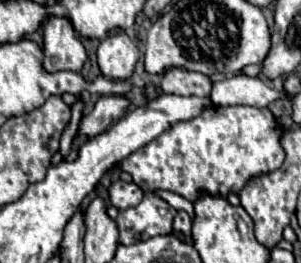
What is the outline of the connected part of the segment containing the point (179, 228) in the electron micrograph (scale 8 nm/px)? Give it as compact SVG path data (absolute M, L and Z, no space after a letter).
M179 210L177 216L175 216L175 220L173 220L173 230L175 230L175 232L181 232L181 234L185 234L185 236L189 236L189 226L191 226L189 214L183 212L183 210Z

